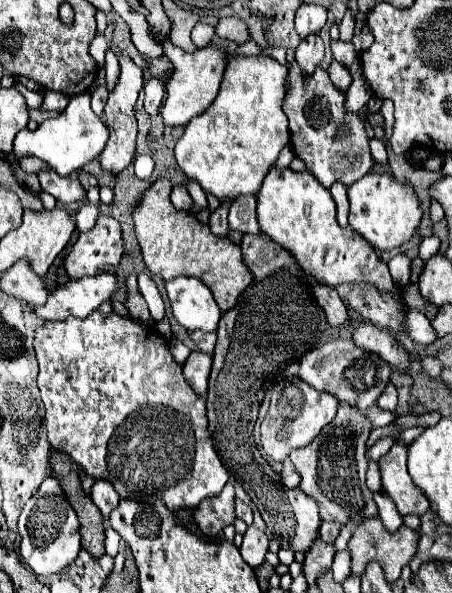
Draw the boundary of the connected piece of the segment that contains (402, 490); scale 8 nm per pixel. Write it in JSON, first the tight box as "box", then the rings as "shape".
{"box":[379,444,429,516],"shape":[[[395,444],[379,460],[379,472],[381,472],[383,492],[395,502],[397,512],[401,516],[409,516],[409,514],[423,516],[429,510],[429,500],[423,496],[419,488],[415,488],[407,472],[407,448],[405,446]]]}

